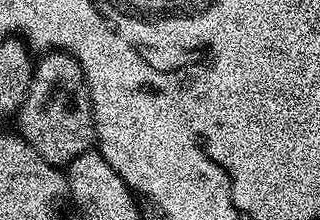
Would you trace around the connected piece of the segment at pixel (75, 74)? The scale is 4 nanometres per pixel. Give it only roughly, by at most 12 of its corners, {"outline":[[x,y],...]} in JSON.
{"outline":[[71,53],[35,62],[19,136],[67,167],[96,140]]}

